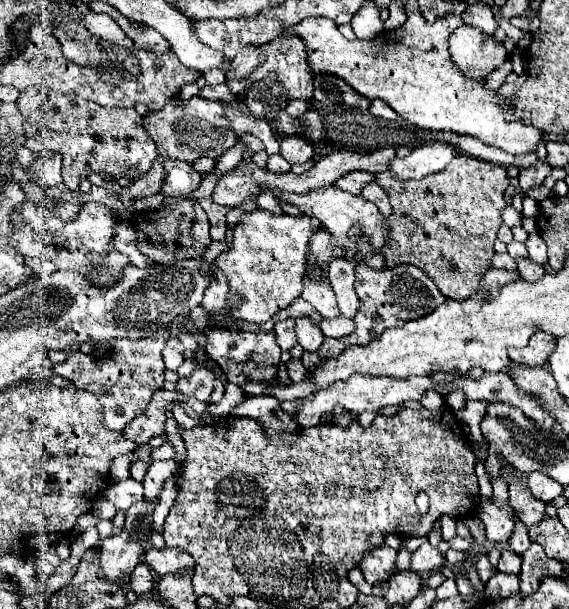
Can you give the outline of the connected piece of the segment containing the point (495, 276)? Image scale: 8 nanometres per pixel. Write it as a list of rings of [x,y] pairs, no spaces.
[[[490,268],[484,274],[484,280],[480,280],[479,289],[481,289],[487,296],[496,296],[498,290],[508,284],[508,282],[516,282],[522,280],[518,270],[496,270]]]

